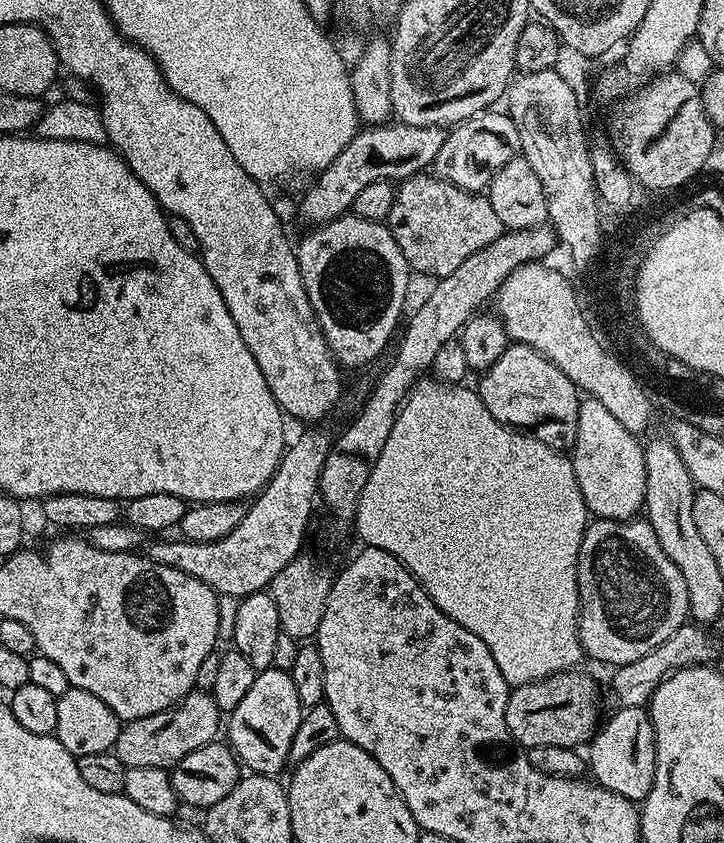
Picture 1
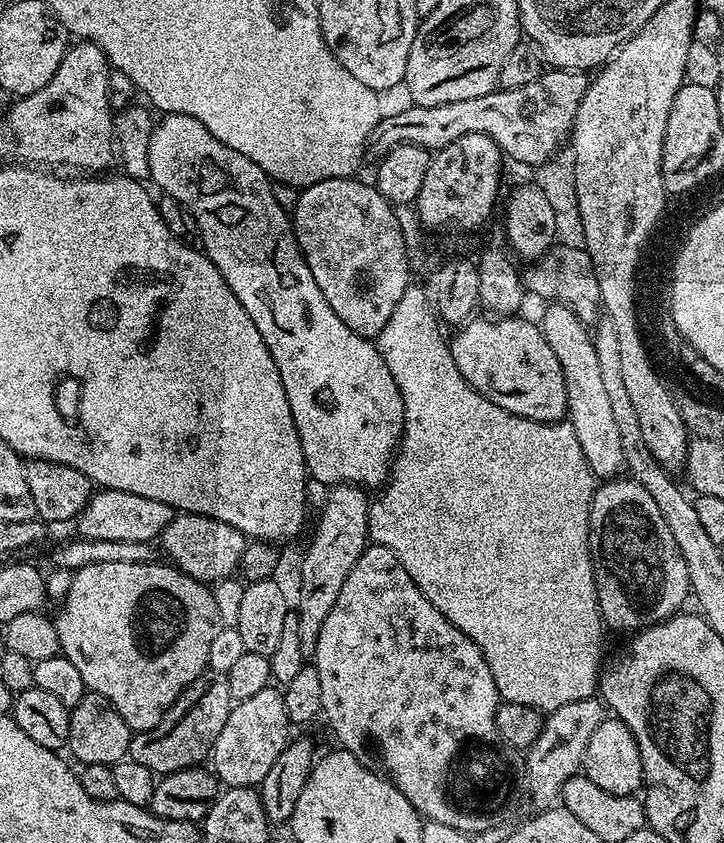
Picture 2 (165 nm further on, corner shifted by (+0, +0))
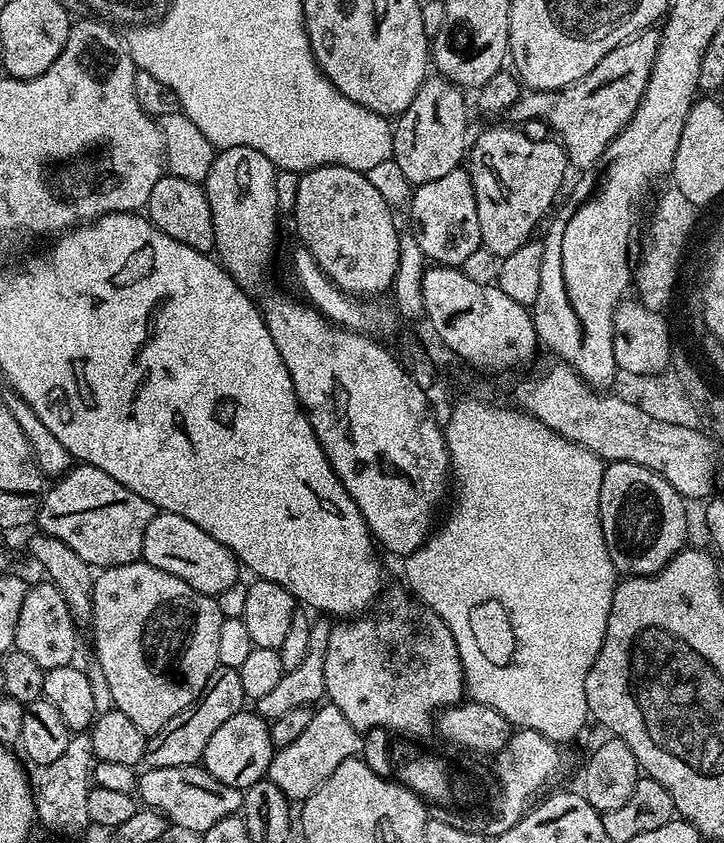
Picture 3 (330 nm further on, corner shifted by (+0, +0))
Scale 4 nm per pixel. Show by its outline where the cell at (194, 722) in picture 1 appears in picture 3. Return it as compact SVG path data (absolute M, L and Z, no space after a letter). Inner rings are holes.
M218 667L210 674L202 694L186 710L174 714L162 730L151 733L144 745L143 763L149 768L162 766L186 766L187 764L200 764L204 759L206 742L226 718L238 714L245 707L246 697L242 690L242 678L239 668Z

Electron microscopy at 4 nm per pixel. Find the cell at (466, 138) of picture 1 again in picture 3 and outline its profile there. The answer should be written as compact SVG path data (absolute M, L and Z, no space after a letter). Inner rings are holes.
M463 167L450 170L450 174L445 174L443 178L434 178L434 182L419 185L411 193L411 206L411 235L416 237L422 254L433 265L460 268L470 254L481 248L474 186Z

